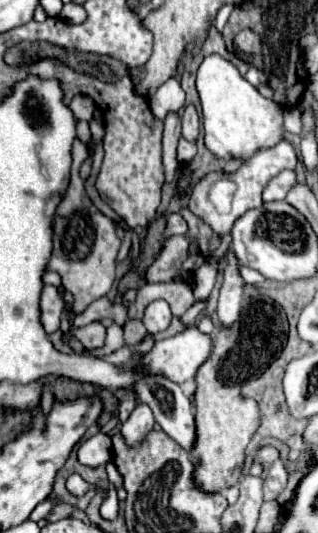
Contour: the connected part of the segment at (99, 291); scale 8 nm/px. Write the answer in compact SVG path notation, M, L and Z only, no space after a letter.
M75 138L71 148L71 180L53 218L53 252L47 264L47 270L57 272L63 280L63 288L73 294L77 314L81 314L93 300L109 292L115 280L115 256L121 246L115 222L99 212L85 194L83 180L79 178L79 166L87 156L87 146L79 138Z

